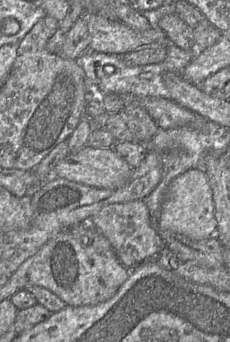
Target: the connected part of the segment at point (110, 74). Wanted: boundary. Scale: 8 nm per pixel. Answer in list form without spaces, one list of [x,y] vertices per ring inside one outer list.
[[[169,44],[167,47],[167,57],[162,62],[157,64],[130,66],[122,59],[122,55],[105,54],[88,49],[77,59],[79,65],[85,72],[86,102],[88,100],[102,100],[105,95],[112,93],[124,96],[151,96],[171,99],[170,93],[163,80],[164,74],[172,72],[182,76],[185,67],[193,60],[195,55],[196,51],[186,51],[178,48],[174,44]]]

